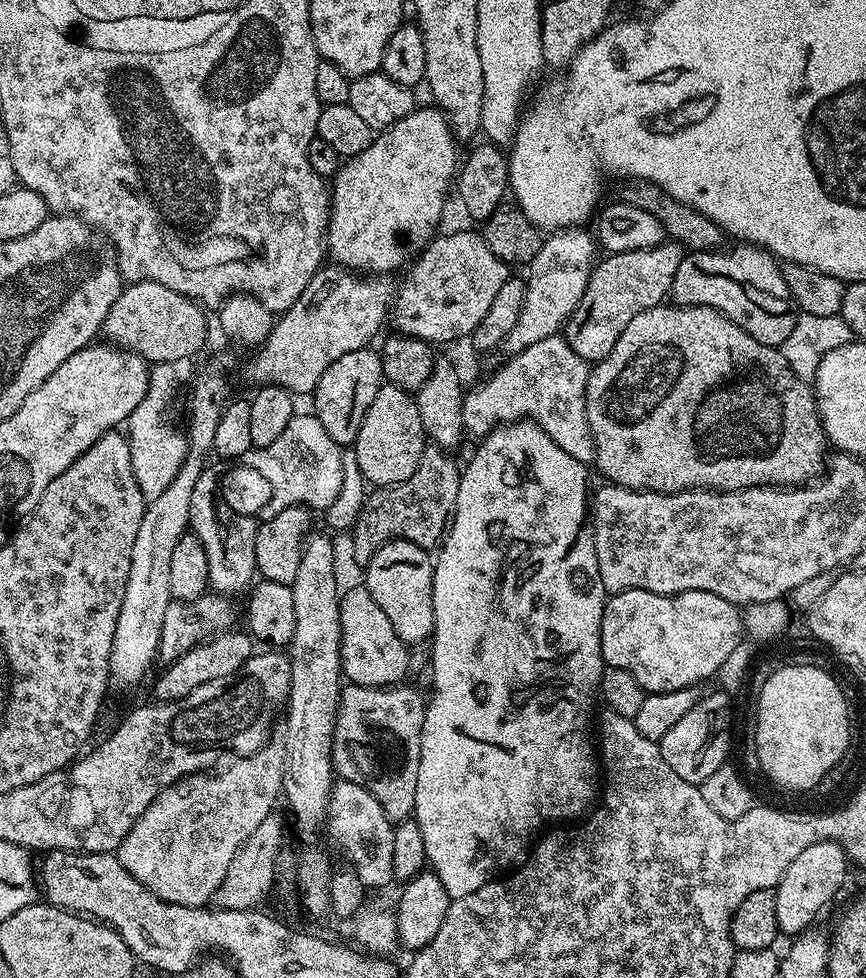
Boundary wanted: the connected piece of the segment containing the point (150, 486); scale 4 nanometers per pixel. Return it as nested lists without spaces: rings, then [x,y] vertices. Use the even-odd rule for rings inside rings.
[[[175,364],[151,365],[146,394],[142,398],[142,402],[138,402],[138,406],[134,406],[134,414],[130,414],[126,421],[126,435],[130,446],[131,462],[134,466],[134,478],[138,478],[138,486],[142,490],[145,501],[158,498],[158,494],[162,494],[162,490],[166,490],[166,486],[170,486],[170,482],[174,482],[174,476],[178,474],[182,462],[188,456],[187,435],[181,429],[179,432],[176,428],[168,428],[167,420],[168,403],[171,402],[172,395],[175,394],[176,387],[180,384],[180,370]]]

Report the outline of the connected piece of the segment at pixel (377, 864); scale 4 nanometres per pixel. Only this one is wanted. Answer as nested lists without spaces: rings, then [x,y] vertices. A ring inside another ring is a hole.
[[[339,779],[331,790],[328,799],[328,815],[325,817],[326,834],[328,832],[331,840],[344,852],[347,861],[356,869],[362,883],[366,888],[384,888],[388,883],[393,883],[391,866],[391,855],[393,853],[394,826],[378,800],[374,798],[371,791],[365,786],[346,780]]]

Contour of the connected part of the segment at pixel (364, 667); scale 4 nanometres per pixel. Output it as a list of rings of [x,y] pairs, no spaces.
[[[357,586],[341,595],[340,671],[351,683],[361,684],[364,688],[399,685],[408,676],[409,649],[409,645],[404,644],[398,634],[394,634],[390,618],[386,618],[378,602],[370,598],[368,588]]]

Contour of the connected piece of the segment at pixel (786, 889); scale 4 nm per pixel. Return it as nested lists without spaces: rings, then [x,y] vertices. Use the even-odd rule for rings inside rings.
[[[832,840],[814,842],[814,846],[806,846],[790,866],[782,874],[774,889],[774,911],[778,914],[778,926],[781,933],[788,938],[795,938],[802,932],[809,931],[816,920],[816,915],[835,898],[840,887],[848,880],[850,861],[840,844]]]

